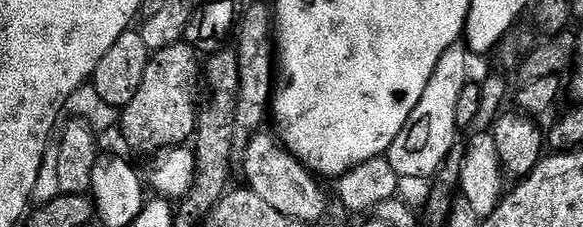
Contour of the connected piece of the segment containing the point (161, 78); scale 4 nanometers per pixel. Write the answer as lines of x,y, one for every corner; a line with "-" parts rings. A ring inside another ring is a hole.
181,42
164,48
149,59
138,94
132,96
118,120
125,142
134,151
163,154
169,148
187,145
195,137
198,123
196,91
200,84
202,88
202,60
199,58
191,43

